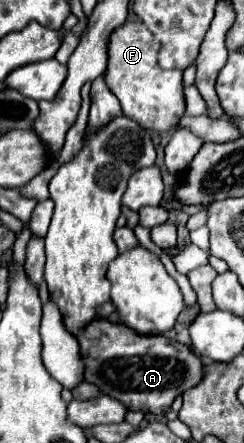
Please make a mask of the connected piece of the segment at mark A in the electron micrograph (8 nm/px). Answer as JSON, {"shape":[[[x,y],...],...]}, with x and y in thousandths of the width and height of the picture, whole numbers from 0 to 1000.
{"shape":[[[439,718],[373,722],[324,754],[307,754],[332,813],[348,822],[340,853],[439,889],[488,903],[529,926],[586,926],[668,935],[701,921],[717,894],[791,876],[824,858],[816,804],[676,758],[570,758],[504,731],[463,731]]]}

